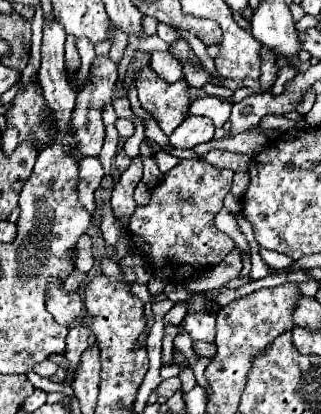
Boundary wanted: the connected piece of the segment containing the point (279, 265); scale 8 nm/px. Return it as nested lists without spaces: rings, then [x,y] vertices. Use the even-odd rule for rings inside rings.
[[[260,248],[259,252],[266,264],[274,270],[285,269],[293,263],[293,260],[287,255],[272,250]]]

